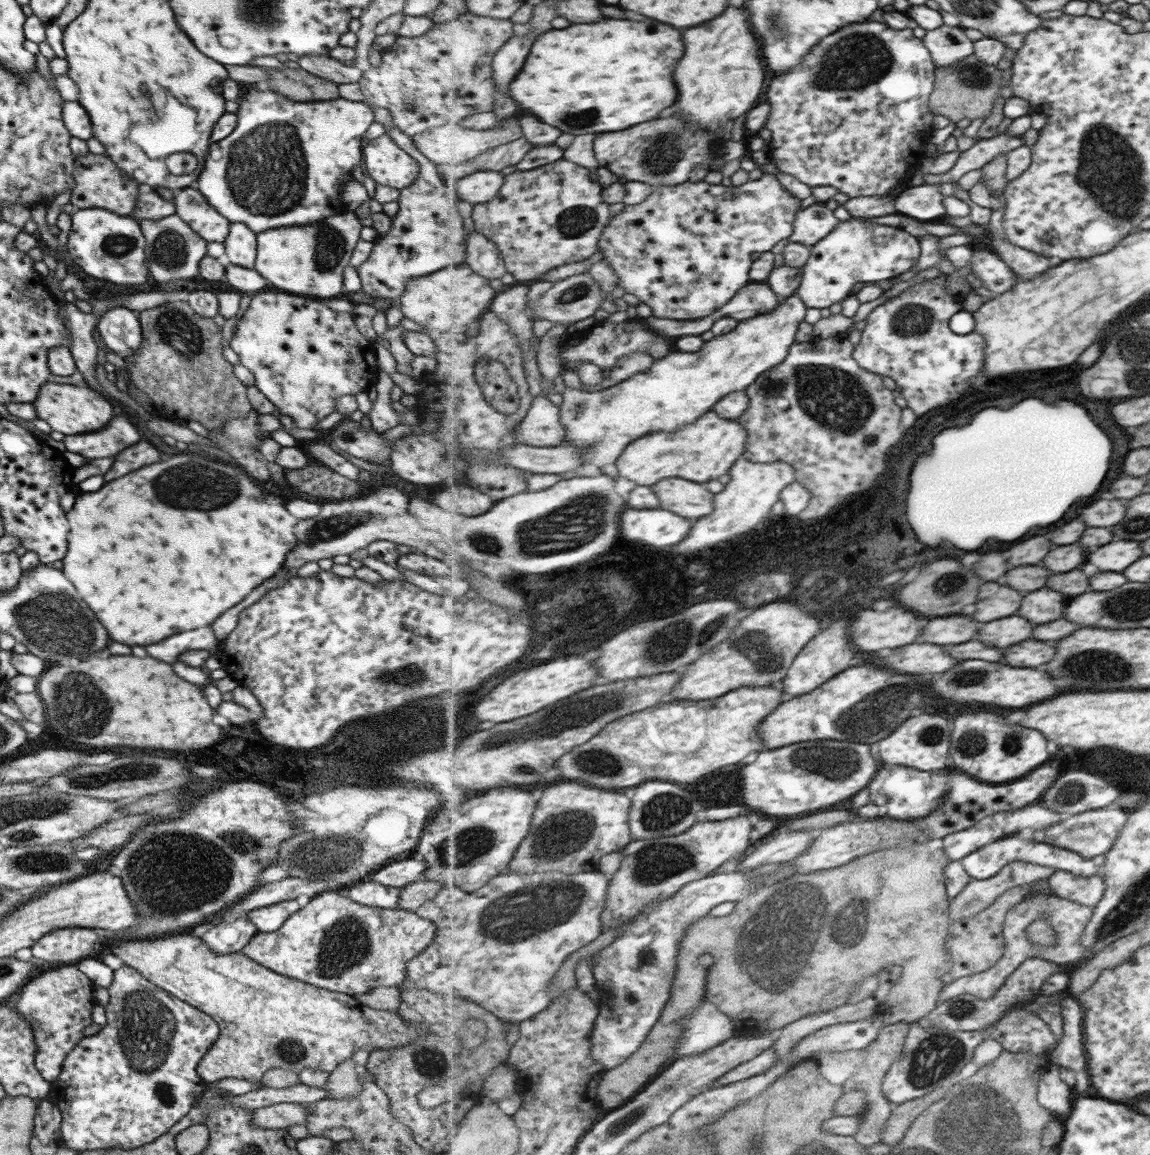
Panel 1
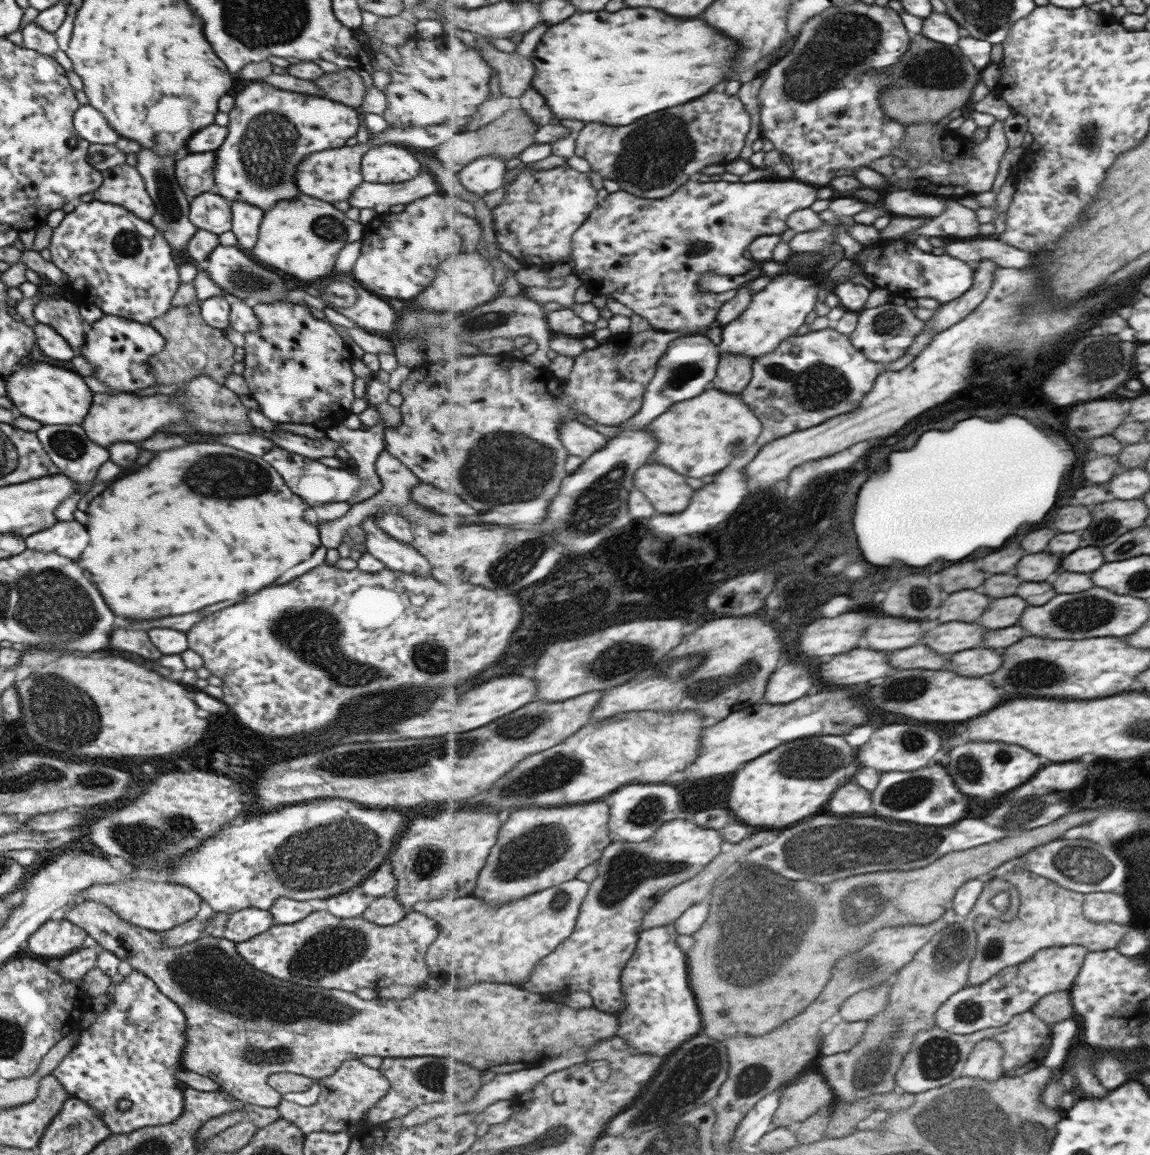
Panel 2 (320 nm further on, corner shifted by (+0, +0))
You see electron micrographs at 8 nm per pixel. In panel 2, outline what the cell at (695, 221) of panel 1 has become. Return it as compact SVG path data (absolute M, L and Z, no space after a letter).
M691 178L682 188L673 193L673 195L667 196L663 199L645 199L635 196L626 191L617 191L612 194L608 194L602 202L598 204L598 208L591 211L590 218L582 224L578 232L575 232L574 240L572 243L572 257L576 260L574 268L574 274L577 275L585 285L593 293L593 296L607 296L607 298L613 298L619 303L626 305L635 314L640 314L643 318L651 324L652 328L665 331L689 331L695 332L702 328L709 328L715 321L718 320L719 312L721 308L731 300L735 298L738 293L738 289L728 290L721 294L713 292L704 292L698 287L698 280L708 272L716 272L721 276L739 276L748 275L753 276L758 273L758 263L752 258L745 258L743 254L750 248L750 244L755 240L761 238L761 236L779 236L787 230L787 218L791 216L791 212L797 212L801 209L807 209L815 200L817 200L817 186L810 185L809 183L790 179L785 182L763 182L758 180L755 182L749 182L747 184L743 182L737 182L731 184L731 182L707 182L701 183Z

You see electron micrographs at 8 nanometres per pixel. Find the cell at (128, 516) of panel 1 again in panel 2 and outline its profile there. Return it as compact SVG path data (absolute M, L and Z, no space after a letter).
M187 444L181 448L173 448L173 450L155 454L155 458L151 458L147 466L113 482L99 496L89 500L85 514L87 514L85 528L89 534L89 544L81 552L81 558L77 560L78 565L91 574L91 582L97 586L97 590L103 596L109 610L115 616L131 618L131 620L151 620L151 618L161 618L161 616L187 614L187 612L195 612L195 610L203 608L203 606L221 602L221 600L235 600L241 592L243 594L255 592L259 588L269 586L277 576L281 576L291 566L307 560L311 556L311 552L322 545L314 510L302 498L290 491L283 479L279 478L279 474L267 462L263 462L261 457L221 444Z

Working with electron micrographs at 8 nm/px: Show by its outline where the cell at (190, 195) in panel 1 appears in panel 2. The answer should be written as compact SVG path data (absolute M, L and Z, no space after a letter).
M205 192L188 202L188 221L199 230L220 235L231 229L230 202Z

